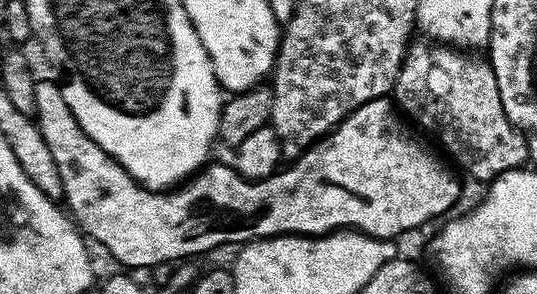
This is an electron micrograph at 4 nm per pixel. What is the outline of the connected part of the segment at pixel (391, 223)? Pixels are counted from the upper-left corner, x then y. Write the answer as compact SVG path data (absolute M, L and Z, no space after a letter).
M38 79L35 83L35 111L34 119L39 126L39 135L45 138L45 142L49 146L49 150L53 150L53 158L57 162L57 174L61 174L61 182L63 188L63 197L66 209L72 216L74 223L82 230L84 235L87 235L93 242L94 240L103 245L105 251L112 256L119 264L124 264L124 269L135 270L131 268L151 268L154 264L167 264L172 262L183 262L188 258L199 258L202 252L211 252L214 248L219 248L222 244L235 244L234 246L242 246L250 244L252 240L262 240L269 236L326 236L329 232L337 232L340 230L354 230L364 232L367 236L371 236L375 240L390 240L394 241L395 236L403 236L406 232L411 232L414 228L422 226L426 220L435 220L438 216L446 217L451 207L459 200L459 180L422 144L419 140L414 140L407 133L408 125L405 123L404 117L397 111L396 105L390 99L384 98L374 100L373 102L365 102L365 106L361 106L357 110L353 110L353 114L349 114L341 121L333 131L327 133L322 140L315 141L311 147L307 148L299 156L294 157L290 161L291 164L280 167L271 176L267 176L264 180L246 180L237 169L230 163L210 165L211 172L208 170L200 170L190 177L182 186L176 187L174 190L152 190L144 188L142 184L128 174L116 160L109 154L105 154L105 150L101 150L101 146L97 146L97 142L93 142L93 138L89 138L89 134L85 134L85 130L81 130L81 126L73 118L73 114L66 105L64 96L60 92L59 84L52 79Z

